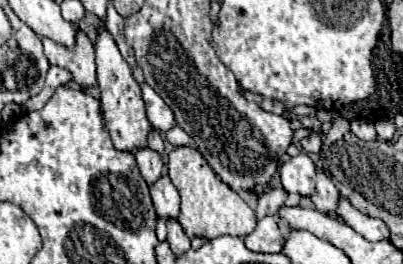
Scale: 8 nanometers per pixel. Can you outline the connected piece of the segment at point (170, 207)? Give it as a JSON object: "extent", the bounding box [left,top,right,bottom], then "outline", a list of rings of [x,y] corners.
{"extent":[150,172,180,218],"outline":[[[166,172],[152,184],[150,194],[152,194],[152,202],[154,202],[154,208],[160,218],[168,218],[168,216],[178,218],[180,196]]]}

